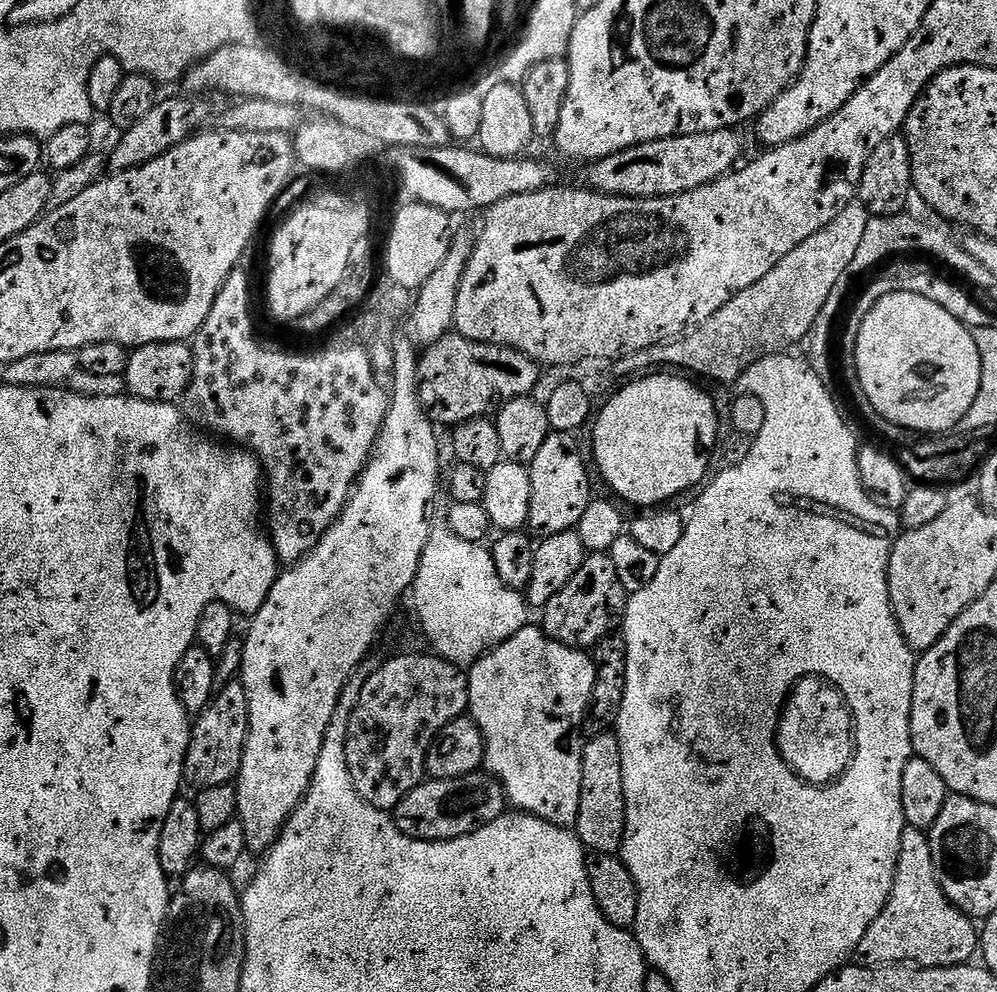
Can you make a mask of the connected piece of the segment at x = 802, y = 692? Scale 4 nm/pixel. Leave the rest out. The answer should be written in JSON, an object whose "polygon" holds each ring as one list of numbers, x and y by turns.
{"polygon":[[804,682,798,688,798,696,786,704,786,718,780,732,780,748,786,756,786,762,790,762,790,766,808,780,836,782,850,766,853,747,852,714,848,710,848,703,844,701,842,693,837,688,830,690,830,688,818,686,816,682]]}

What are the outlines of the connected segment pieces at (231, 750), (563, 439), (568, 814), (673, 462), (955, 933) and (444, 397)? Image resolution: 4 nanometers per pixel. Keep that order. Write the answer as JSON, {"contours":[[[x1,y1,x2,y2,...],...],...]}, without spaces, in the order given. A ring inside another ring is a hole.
{"contours":[[[238,682,228,684,225,688,215,693,214,699,203,712,195,717,192,724,192,737,184,763,183,783,196,788,197,793,206,790,214,790,214,786,226,786,235,781,236,775,242,766,242,754,248,737,248,703,246,702,246,690]],[[549,434,528,468,530,514,526,528,533,537,547,538,573,531,593,499,594,493,588,485,588,468,583,458,571,448,572,440,568,434]],[[525,626,522,630,518,630,518,634,514,634,506,642,499,644,497,648,493,648,488,655,481,656,475,664,467,669,468,712,484,739,483,771,503,788,507,803,511,807,513,804,516,807,513,809,517,813,525,816,536,816,539,820,545,820,547,824,572,826,575,825,578,818,578,802,580,801,580,752,578,748,572,745,572,735,575,734,579,724,581,727,585,723,588,703,592,700,592,691,596,681,596,666,593,657,587,651,557,644,555,640,548,639,539,627,532,627]],[[644,374,629,379,621,392,609,398,600,417,598,412,596,429,592,432,592,456,613,497,621,496,626,503,637,504,640,510,652,510,667,505,664,504,667,500,690,491,695,484,705,483,704,475,718,444,716,431,720,428,720,420,716,417,715,402,691,383,695,384,680,374]],[[906,830,900,839,900,853,896,856,896,873,894,874,894,886,890,890,890,898,886,902,886,906,882,910,882,914,878,914,878,918,874,918,874,922,870,926,870,930,866,930,866,934,862,934,862,942,858,942,854,953,854,960,861,968,882,968,885,966,915,966,921,968,956,968,960,964,968,964,971,956,974,957,978,952,978,932,974,927,973,921,963,913,957,911,956,908,949,904,948,899,944,897,944,891,940,889,940,883,936,880,936,871,932,865,930,858,930,846,928,845,927,835,920,830]],[[449,334,427,345,420,356,420,405,437,425,459,426,483,420,499,412,511,400,531,397,540,380,539,371,536,361,512,348,479,344,465,336]]]}

